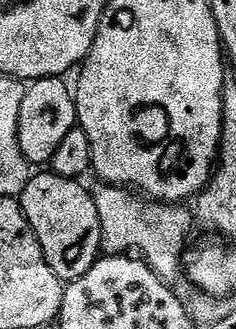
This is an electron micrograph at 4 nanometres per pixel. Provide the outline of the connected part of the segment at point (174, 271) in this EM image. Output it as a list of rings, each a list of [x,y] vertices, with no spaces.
[[[102,185],[99,188],[93,195],[101,221],[100,251],[108,256],[126,255],[135,251],[163,280],[175,282],[178,276],[180,278],[184,254],[187,250],[187,245],[185,245],[187,234],[192,226],[195,226],[192,209],[185,204],[165,205],[161,202],[146,202],[132,191],[116,185]]]

